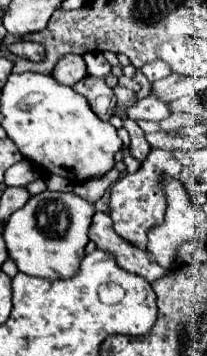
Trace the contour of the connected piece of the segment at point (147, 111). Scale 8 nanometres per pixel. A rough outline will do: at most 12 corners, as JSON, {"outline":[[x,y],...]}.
{"outline":[[152,95],[128,109],[132,121],[162,121],[170,115],[164,101]]}

